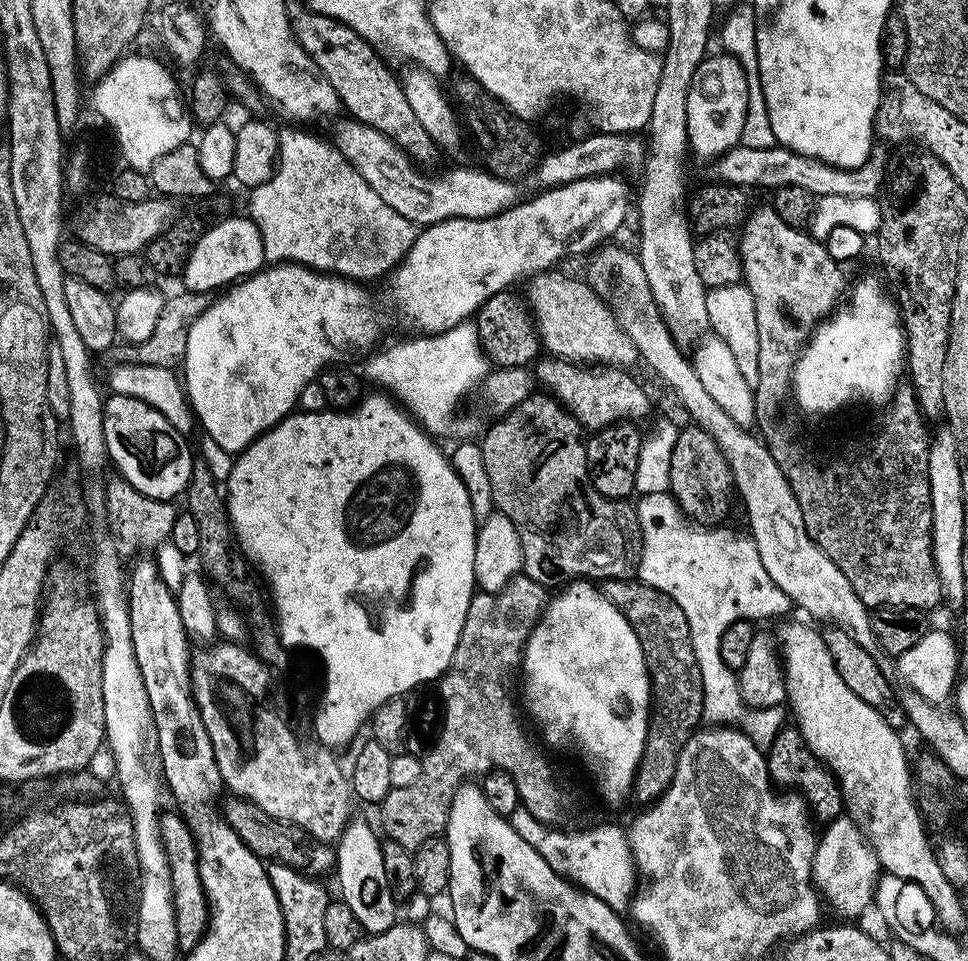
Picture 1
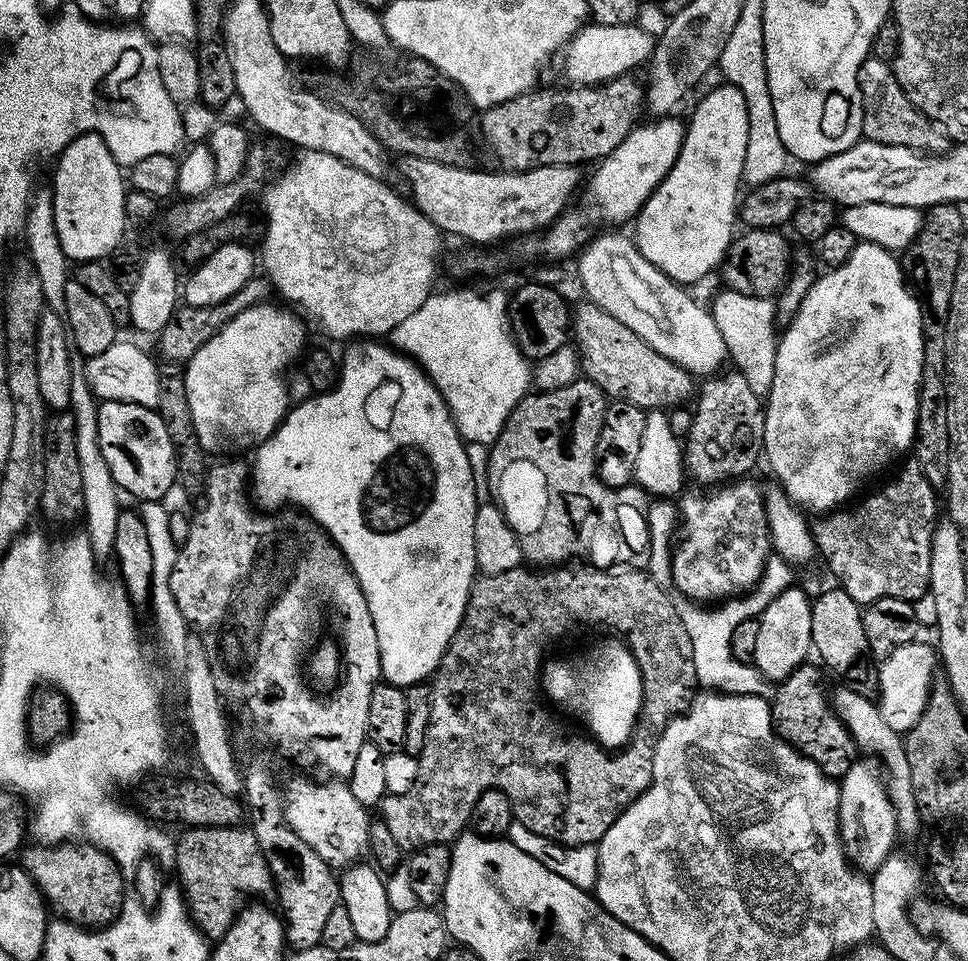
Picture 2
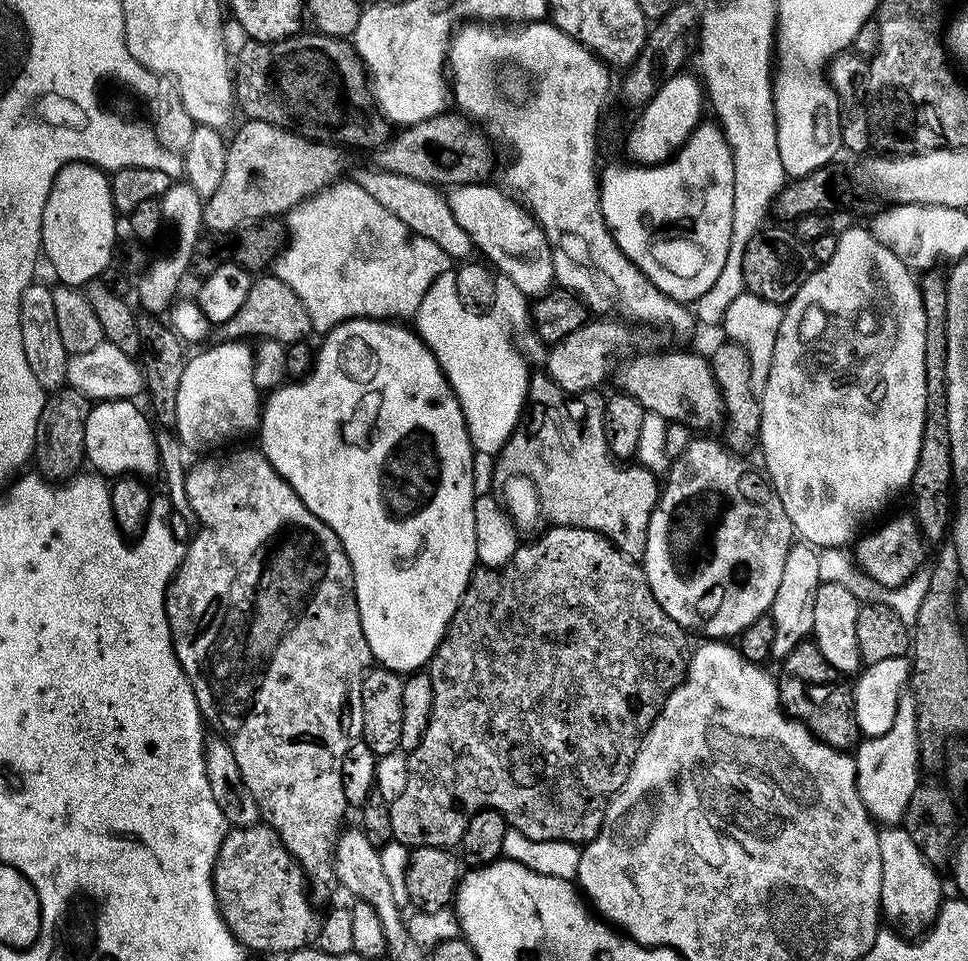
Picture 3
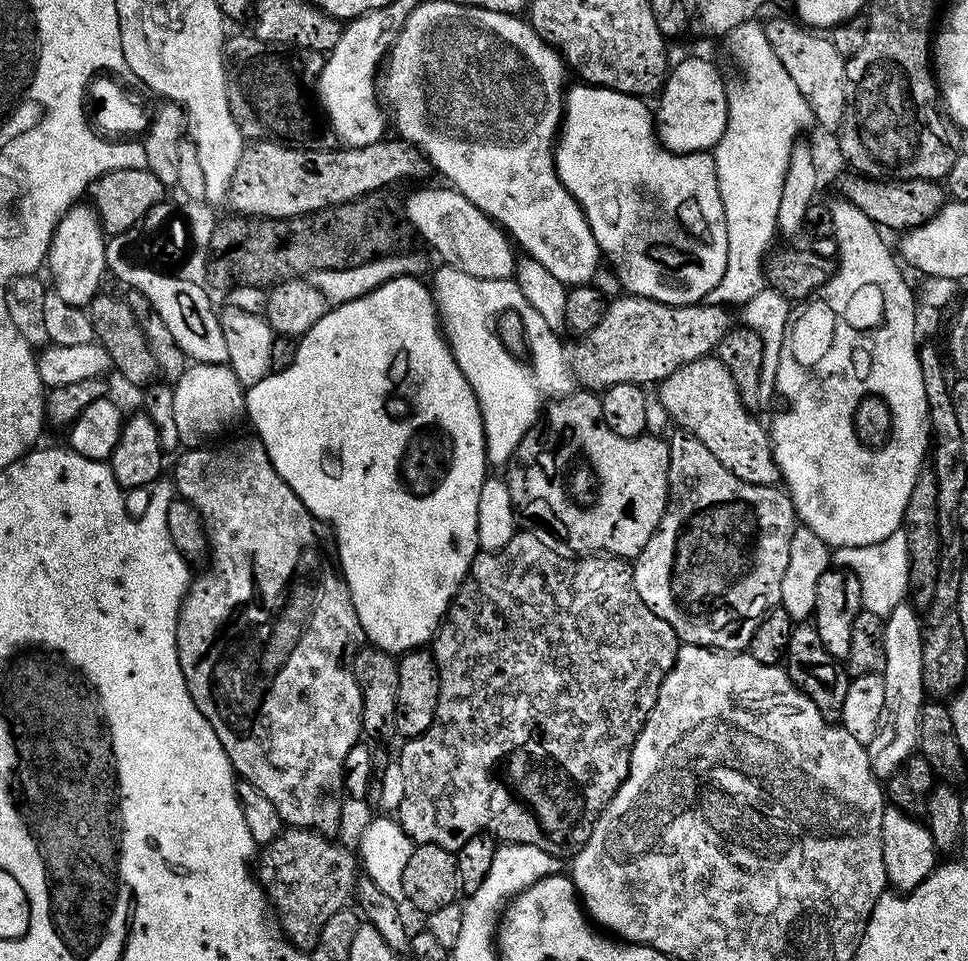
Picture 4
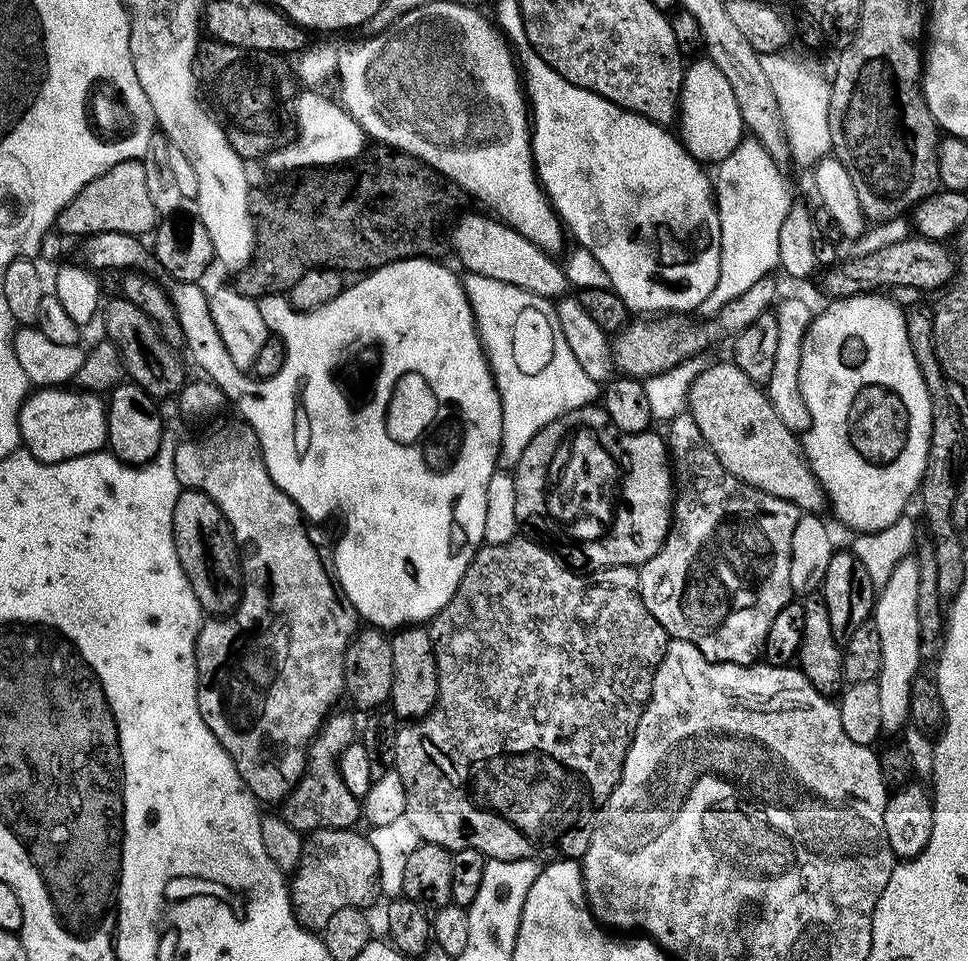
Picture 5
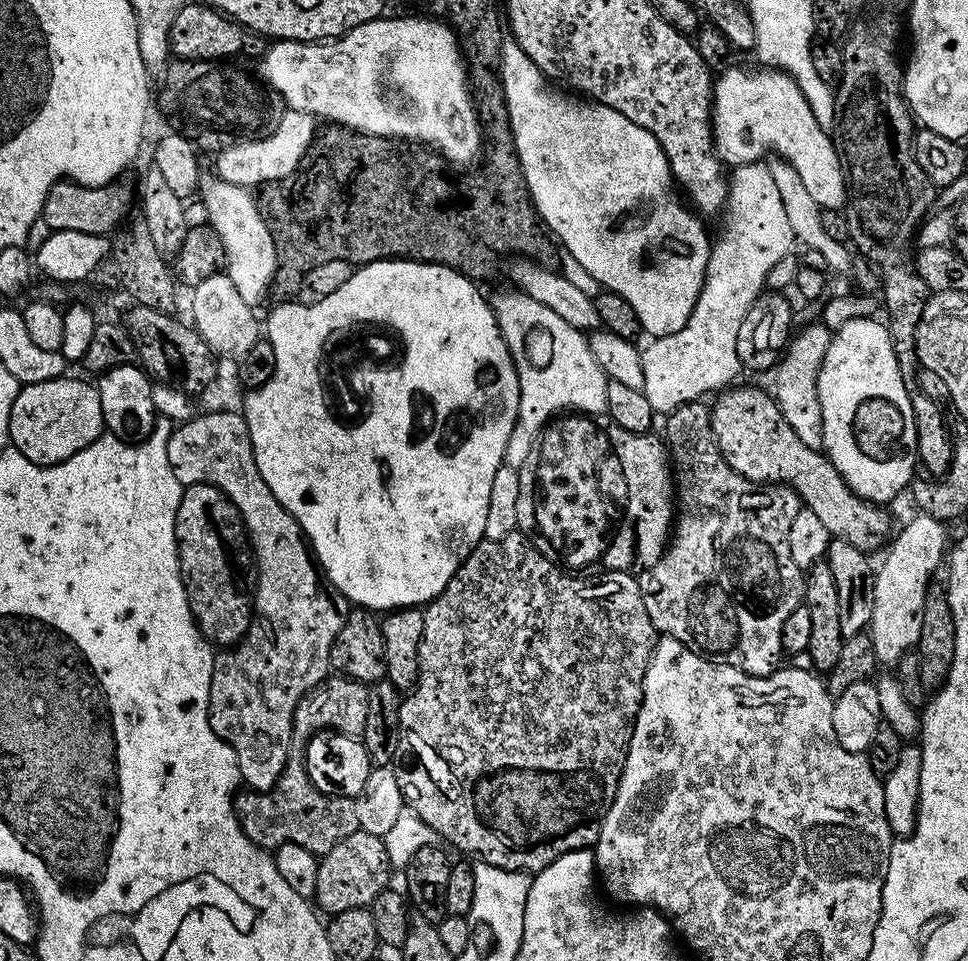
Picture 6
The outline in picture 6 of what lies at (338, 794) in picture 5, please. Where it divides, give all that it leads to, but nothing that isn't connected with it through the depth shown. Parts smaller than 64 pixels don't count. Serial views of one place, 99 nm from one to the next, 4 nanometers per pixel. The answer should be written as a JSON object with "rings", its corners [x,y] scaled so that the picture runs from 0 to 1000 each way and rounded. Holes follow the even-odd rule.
{"rings":[[[343,701],[329,715],[310,727],[302,748],[302,774],[296,778],[296,795],[287,814],[279,824],[252,822],[243,829],[244,849],[250,864],[265,880],[284,884],[292,878],[316,880],[329,893],[341,886],[349,876],[371,865],[370,841],[367,829],[339,828],[330,824],[318,813],[314,797],[314,775],[325,762],[336,760],[357,763],[362,766],[375,765],[379,746],[380,718],[377,713]]]}

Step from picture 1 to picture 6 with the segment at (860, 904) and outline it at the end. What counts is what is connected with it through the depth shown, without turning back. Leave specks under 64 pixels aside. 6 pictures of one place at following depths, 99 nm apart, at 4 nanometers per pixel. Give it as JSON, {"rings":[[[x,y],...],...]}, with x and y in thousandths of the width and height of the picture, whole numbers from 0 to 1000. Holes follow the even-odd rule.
{"rings":[[[949,536],[930,555],[927,553],[920,559],[921,571],[914,576],[913,584],[904,592],[903,635],[899,661],[903,668],[903,681],[910,692],[926,693],[935,680],[941,680],[945,675],[950,666],[952,631],[957,626],[959,610],[964,607],[966,599],[963,598],[970,591],[972,594],[977,583],[980,566],[979,554],[975,549],[978,548],[964,537]]]}

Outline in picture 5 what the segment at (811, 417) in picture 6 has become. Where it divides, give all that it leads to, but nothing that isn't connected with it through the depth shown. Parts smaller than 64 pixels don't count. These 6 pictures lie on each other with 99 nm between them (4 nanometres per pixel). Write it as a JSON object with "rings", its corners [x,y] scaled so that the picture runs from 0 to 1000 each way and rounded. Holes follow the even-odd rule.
{"rings":[[[808,312],[800,320],[802,367],[800,368],[800,386],[795,388],[791,401],[791,411],[800,422],[800,431],[808,435],[808,440],[817,450],[829,452],[835,446],[839,436],[837,429],[833,427],[833,418],[829,418],[829,408],[824,402],[824,381],[829,377],[831,350],[835,345],[835,338],[839,335],[841,325],[840,322],[835,322],[835,316],[831,312]]]}

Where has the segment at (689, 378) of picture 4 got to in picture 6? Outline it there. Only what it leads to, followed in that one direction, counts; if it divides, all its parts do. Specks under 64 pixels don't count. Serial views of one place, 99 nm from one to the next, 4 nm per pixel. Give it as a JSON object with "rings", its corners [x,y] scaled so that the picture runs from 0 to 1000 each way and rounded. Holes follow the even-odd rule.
{"rings":[[[753,402],[739,413],[740,417],[735,417],[733,432],[736,435],[736,455],[744,465],[746,477],[759,491],[767,493],[767,497],[777,499],[780,504],[809,504],[816,506],[826,515],[826,523],[830,528],[841,531],[849,547],[853,547],[856,559],[878,564],[878,568],[886,568],[886,572],[898,576],[909,565],[918,561],[923,553],[921,541],[917,538],[917,529],[901,524],[884,512],[880,512],[878,506],[866,493],[866,489],[861,485],[850,469],[833,464],[820,447],[816,447],[816,439],[808,431],[808,427],[802,421],[801,411],[796,407],[788,408],[785,404],[760,404]]]}

